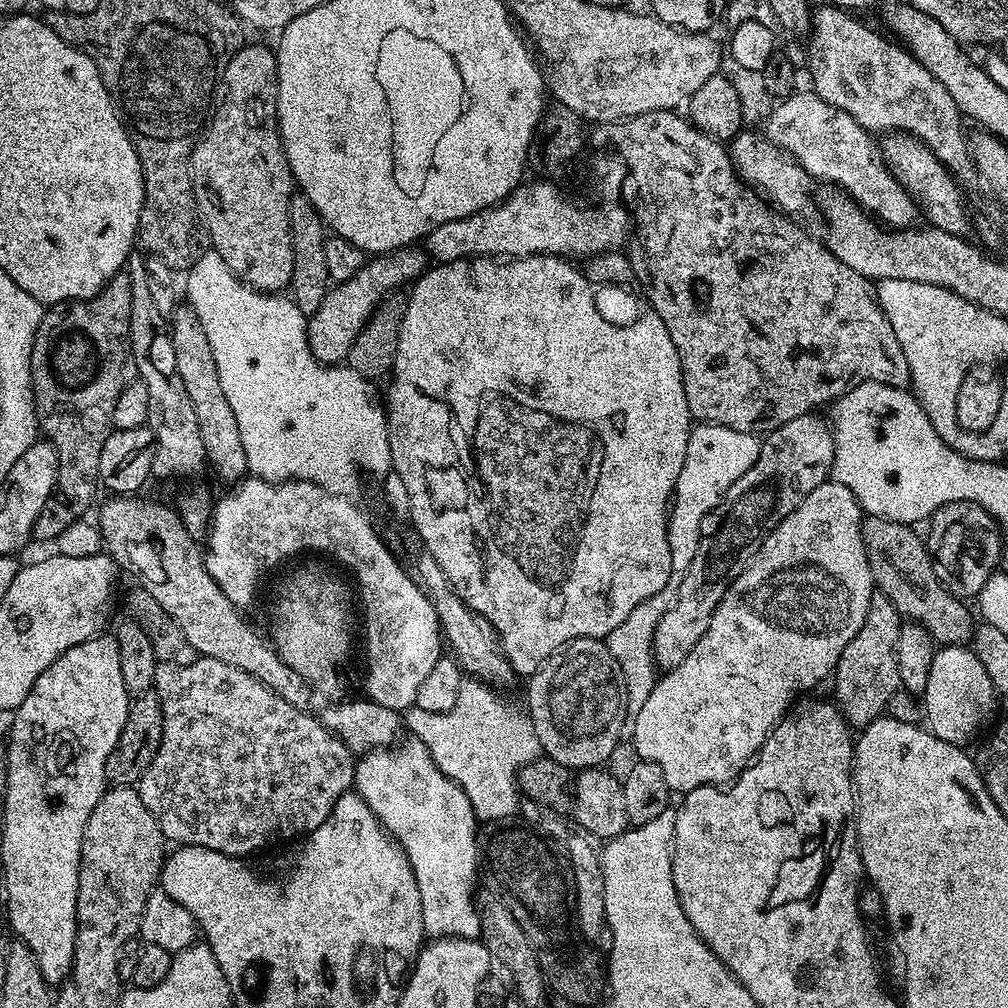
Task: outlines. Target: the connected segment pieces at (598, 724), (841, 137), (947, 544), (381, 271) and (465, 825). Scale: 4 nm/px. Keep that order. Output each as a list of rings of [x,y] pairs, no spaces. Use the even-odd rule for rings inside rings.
[[[582,638],[572,640],[563,648],[558,648],[553,656],[537,672],[527,677],[528,709],[526,715],[531,720],[543,755],[558,762],[569,770],[583,770],[607,765],[607,760],[622,743],[622,722],[626,722],[626,682],[614,654],[610,654],[604,640]]]
[[[793,91],[764,120],[763,135],[780,151],[788,153],[809,177],[838,184],[865,212],[894,230],[908,230],[917,223],[918,205],[884,163],[873,137],[850,114],[830,106],[815,91]],[[888,223],[888,224],[887,224]],[[913,223],[913,224],[912,224]]]
[[[950,502],[930,517],[932,533],[926,536],[940,580],[949,592],[961,598],[979,597],[982,586],[997,571],[1002,533],[996,519],[974,502]]]
[[[423,247],[397,248],[395,252],[369,259],[348,281],[329,287],[328,293],[322,298],[322,306],[307,317],[308,349],[312,351],[313,358],[325,366],[336,366],[347,361],[350,346],[354,346],[358,334],[385,296],[419,280],[429,264],[430,257]]]
[[[404,738],[395,745],[387,748],[375,748],[373,752],[365,752],[355,761],[356,778],[354,781],[354,791],[360,795],[366,802],[366,806],[370,806],[370,810],[374,810],[374,814],[378,818],[378,822],[389,833],[391,839],[399,844],[400,849],[406,854],[406,858],[410,862],[410,866],[414,870],[414,878],[418,882],[418,894],[422,898],[422,922],[424,923],[424,931],[432,938],[476,938],[480,936],[480,915],[476,912],[476,901],[474,893],[477,891],[476,874],[478,878],[478,869],[482,864],[480,854],[480,845],[478,843],[478,821],[476,812],[470,806],[470,798],[466,798],[466,794],[455,782],[450,778],[446,778],[446,774],[442,774],[442,770],[438,770],[438,766],[434,762],[434,758],[430,758],[430,754],[426,750],[426,746],[421,740],[415,738]]]

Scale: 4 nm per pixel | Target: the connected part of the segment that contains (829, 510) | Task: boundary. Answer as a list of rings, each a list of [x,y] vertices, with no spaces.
[[[829,478],[824,483],[814,486],[814,490],[810,490],[810,494],[802,498],[800,505],[790,514],[786,514],[782,522],[778,522],[778,526],[764,539],[762,546],[756,551],[756,556],[746,566],[746,570],[742,570],[742,574],[738,574],[738,578],[732,580],[726,594],[716,604],[714,614],[710,618],[710,626],[706,626],[706,634],[698,638],[694,650],[686,654],[686,658],[678,667],[667,669],[657,679],[654,690],[650,690],[650,698],[642,702],[642,710],[638,710],[638,718],[634,722],[634,734],[630,737],[630,744],[636,747],[635,755],[646,762],[654,762],[654,766],[660,767],[662,775],[666,777],[666,786],[673,793],[683,794],[695,788],[731,784],[756,759],[756,753],[766,742],[773,726],[784,719],[797,697],[811,693],[808,691],[815,684],[822,683],[827,676],[829,679],[835,673],[836,663],[842,650],[846,650],[850,638],[854,638],[854,634],[862,630],[862,622],[866,622],[866,610],[870,606],[873,591],[872,571],[870,562],[866,558],[866,546],[862,538],[860,503],[856,501],[854,494],[850,494],[850,490],[846,490],[846,486],[842,486],[834,478]]]

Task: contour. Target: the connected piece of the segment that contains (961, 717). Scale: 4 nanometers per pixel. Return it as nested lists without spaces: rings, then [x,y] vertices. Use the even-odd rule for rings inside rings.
[[[945,645],[937,649],[929,681],[922,697],[929,731],[943,741],[960,747],[968,745],[984,728],[996,710],[998,693],[986,668],[969,647]]]

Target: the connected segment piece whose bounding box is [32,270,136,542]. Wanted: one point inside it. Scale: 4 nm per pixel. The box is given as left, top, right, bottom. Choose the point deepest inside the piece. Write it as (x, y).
(88, 361)

